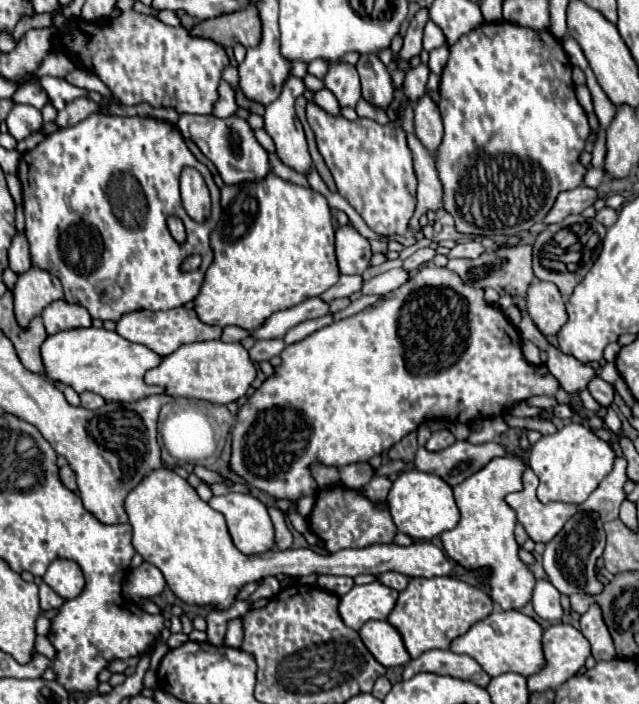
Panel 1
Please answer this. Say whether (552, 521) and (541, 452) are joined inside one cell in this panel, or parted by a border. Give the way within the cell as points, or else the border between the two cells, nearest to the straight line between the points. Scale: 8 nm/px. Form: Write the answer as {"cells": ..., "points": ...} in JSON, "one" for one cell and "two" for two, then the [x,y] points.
{"cells":"two","points":[[528,465],[539,479],[537,496],[542,503],[562,502],[577,506]]}

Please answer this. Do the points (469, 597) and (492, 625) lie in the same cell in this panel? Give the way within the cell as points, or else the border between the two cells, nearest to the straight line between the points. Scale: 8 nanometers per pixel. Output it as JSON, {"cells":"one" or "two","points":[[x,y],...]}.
{"cells":"two","points":[[450,650],[450,645],[454,639],[465,635],[465,632],[468,632],[472,625],[475,625],[482,619],[486,619],[496,609]]}

